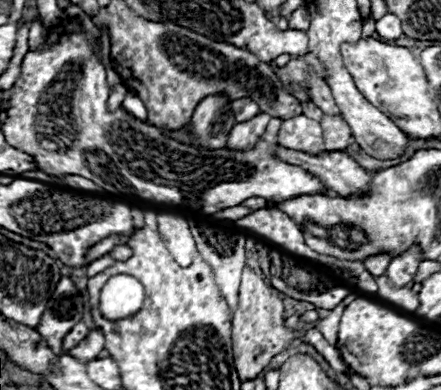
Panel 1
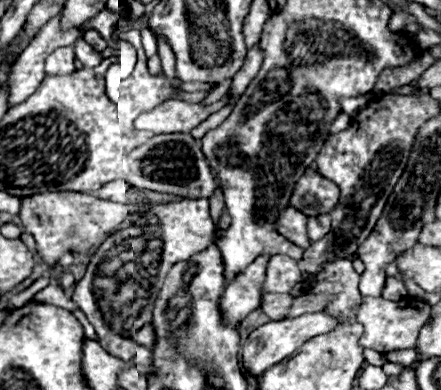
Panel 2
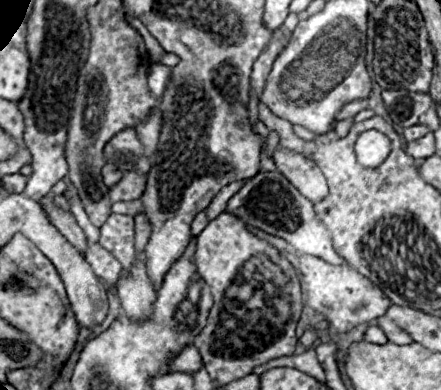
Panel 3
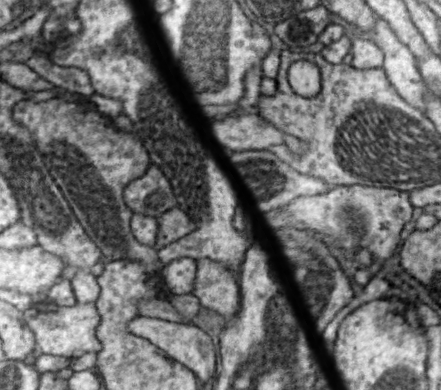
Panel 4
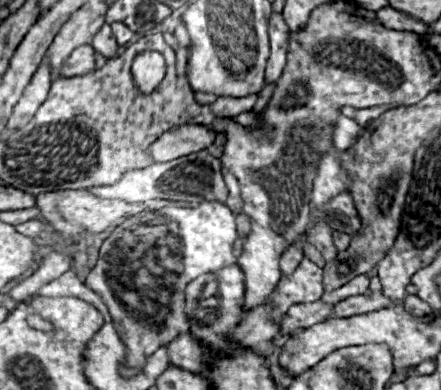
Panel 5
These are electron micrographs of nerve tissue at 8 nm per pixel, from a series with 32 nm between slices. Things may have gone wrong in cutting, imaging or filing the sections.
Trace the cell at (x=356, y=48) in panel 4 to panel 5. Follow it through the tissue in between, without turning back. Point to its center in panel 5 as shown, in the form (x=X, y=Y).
(x=82, y=60)

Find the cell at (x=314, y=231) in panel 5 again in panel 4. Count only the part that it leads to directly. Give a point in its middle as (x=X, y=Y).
(x=174, y=225)

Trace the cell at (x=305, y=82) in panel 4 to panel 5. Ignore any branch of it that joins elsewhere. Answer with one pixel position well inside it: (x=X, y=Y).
(x=149, y=71)

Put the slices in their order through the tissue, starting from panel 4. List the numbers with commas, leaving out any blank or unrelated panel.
4, 2, 1, 3, 5

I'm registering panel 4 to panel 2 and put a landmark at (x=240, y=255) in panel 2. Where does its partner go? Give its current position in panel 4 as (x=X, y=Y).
(x=226, y=255)

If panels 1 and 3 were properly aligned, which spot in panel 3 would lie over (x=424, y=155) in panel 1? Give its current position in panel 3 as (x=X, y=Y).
(x=87, y=349)

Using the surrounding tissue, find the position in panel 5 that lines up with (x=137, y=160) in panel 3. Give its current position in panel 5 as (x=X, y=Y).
(x=324, y=211)

